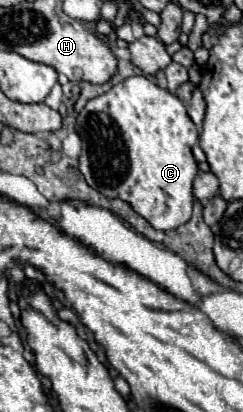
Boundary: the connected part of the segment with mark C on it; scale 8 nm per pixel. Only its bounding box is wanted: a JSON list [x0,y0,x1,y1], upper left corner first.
[76,76,198,230]

